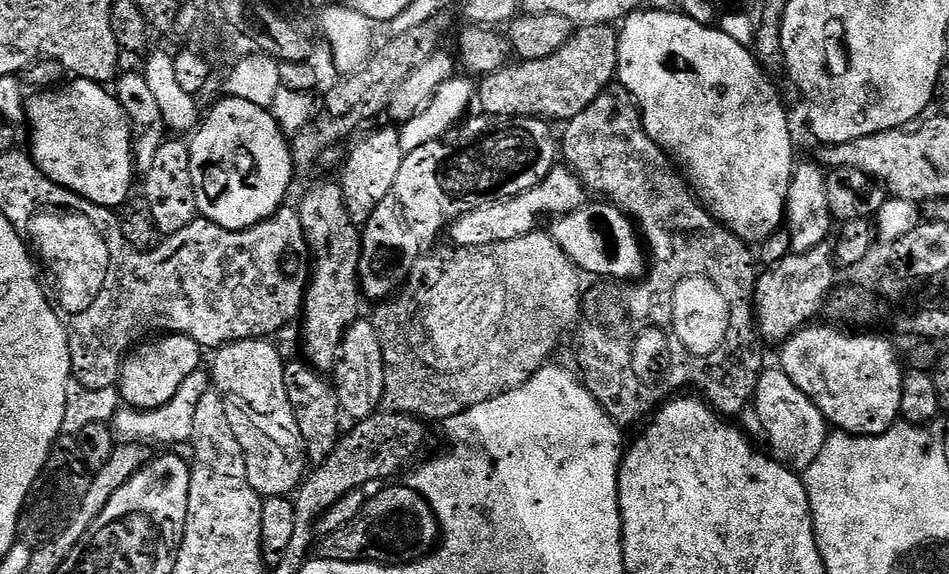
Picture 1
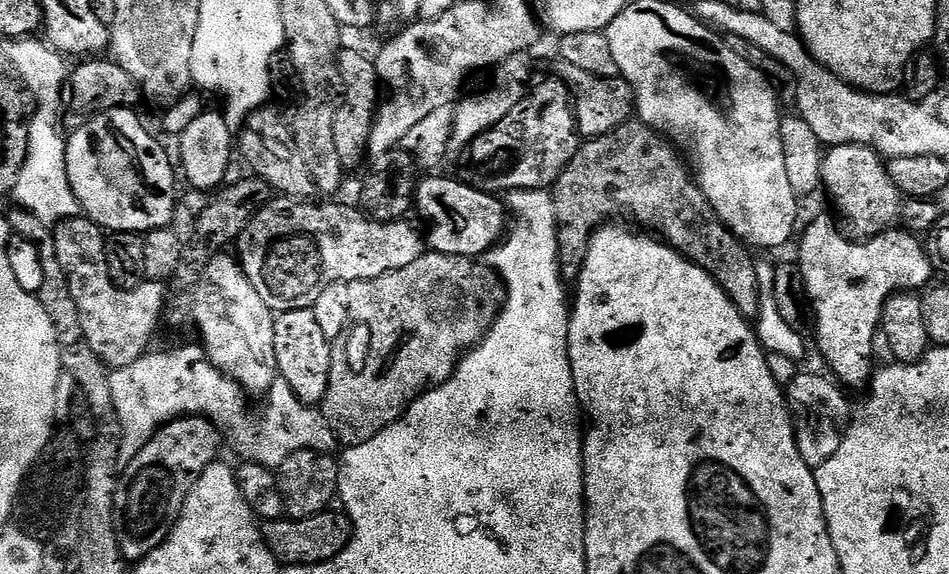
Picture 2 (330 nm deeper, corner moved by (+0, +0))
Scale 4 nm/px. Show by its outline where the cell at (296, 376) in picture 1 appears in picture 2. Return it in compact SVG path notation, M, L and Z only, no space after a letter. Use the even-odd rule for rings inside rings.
M311 307L290 308L275 317L274 348L279 375L298 394L303 404L323 405L324 395L332 377L332 344L328 333L322 330L322 322Z

